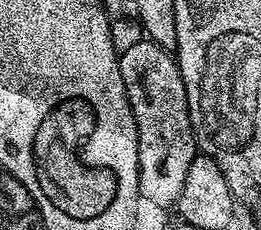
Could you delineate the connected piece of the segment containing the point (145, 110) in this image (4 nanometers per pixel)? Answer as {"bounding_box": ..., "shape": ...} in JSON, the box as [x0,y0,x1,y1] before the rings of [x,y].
{"bounding_box":[118,37,196,209],"shape":[[[143,37],[138,44],[132,46],[132,49],[119,54],[118,64],[126,86],[126,96],[136,121],[139,196],[149,199],[155,205],[167,209],[173,208],[184,190],[184,181],[188,177],[188,165],[192,165],[196,154],[196,140],[190,120],[188,97],[184,89],[184,77],[178,68],[178,60],[171,52],[165,51],[160,45]]]}

